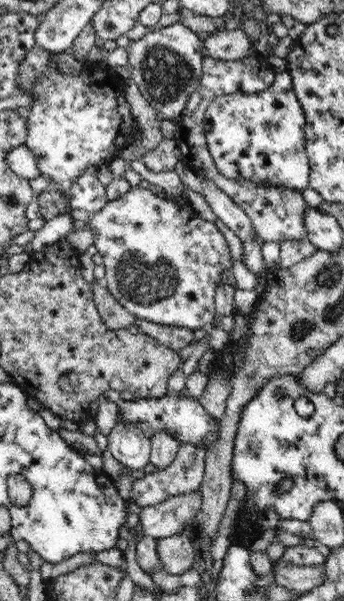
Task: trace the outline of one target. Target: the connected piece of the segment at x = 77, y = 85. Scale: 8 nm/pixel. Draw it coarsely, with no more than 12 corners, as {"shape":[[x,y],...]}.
{"shape":[[35,44],[16,89],[37,96],[24,145],[66,187],[138,127],[113,68],[50,71]]}

